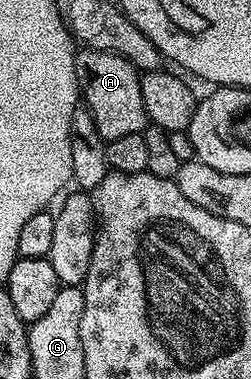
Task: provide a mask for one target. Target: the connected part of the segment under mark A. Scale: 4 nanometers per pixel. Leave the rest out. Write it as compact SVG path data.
M82 49L75 54L78 89L84 105L96 121L96 130L107 141L116 137L141 135L148 126L144 93L140 93L142 75L124 56L115 52Z

